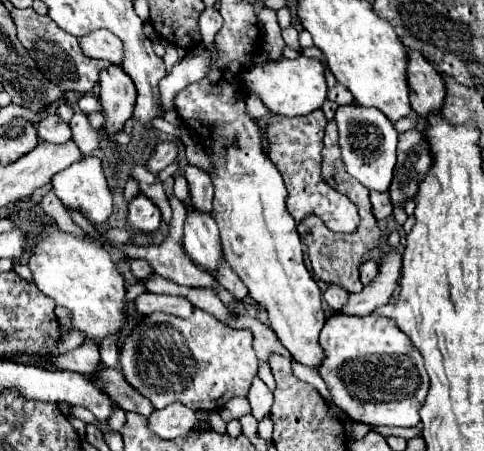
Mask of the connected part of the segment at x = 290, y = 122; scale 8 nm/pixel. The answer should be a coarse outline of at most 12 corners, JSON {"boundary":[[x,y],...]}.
{"boundary":[[272,115],[268,157],[300,223],[352,233],[358,207],[320,173],[326,117]]}

